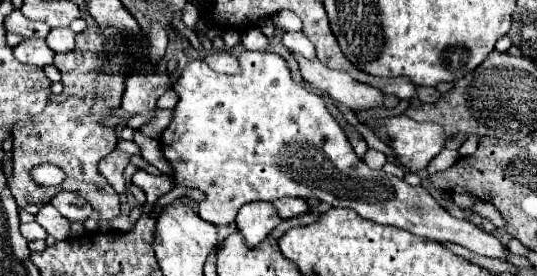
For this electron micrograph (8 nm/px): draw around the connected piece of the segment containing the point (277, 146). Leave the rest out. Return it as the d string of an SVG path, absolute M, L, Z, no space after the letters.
M243 51L239 55L239 63L243 69L241 75L223 75L197 59L183 69L181 77L173 85L179 101L173 107L173 119L163 131L159 143L163 157L173 167L175 185L205 193L205 199L197 201L199 217L211 221L213 225L231 225L237 211L245 203L275 201L281 197L315 197L333 207L349 207L361 217L381 225L393 225L433 241L453 241L491 259L507 259L509 249L497 237L485 233L471 221L451 217L447 209L443 209L421 185L413 187L385 171L369 169L363 159L355 155L343 129L327 111L323 99L293 83L281 55Z

